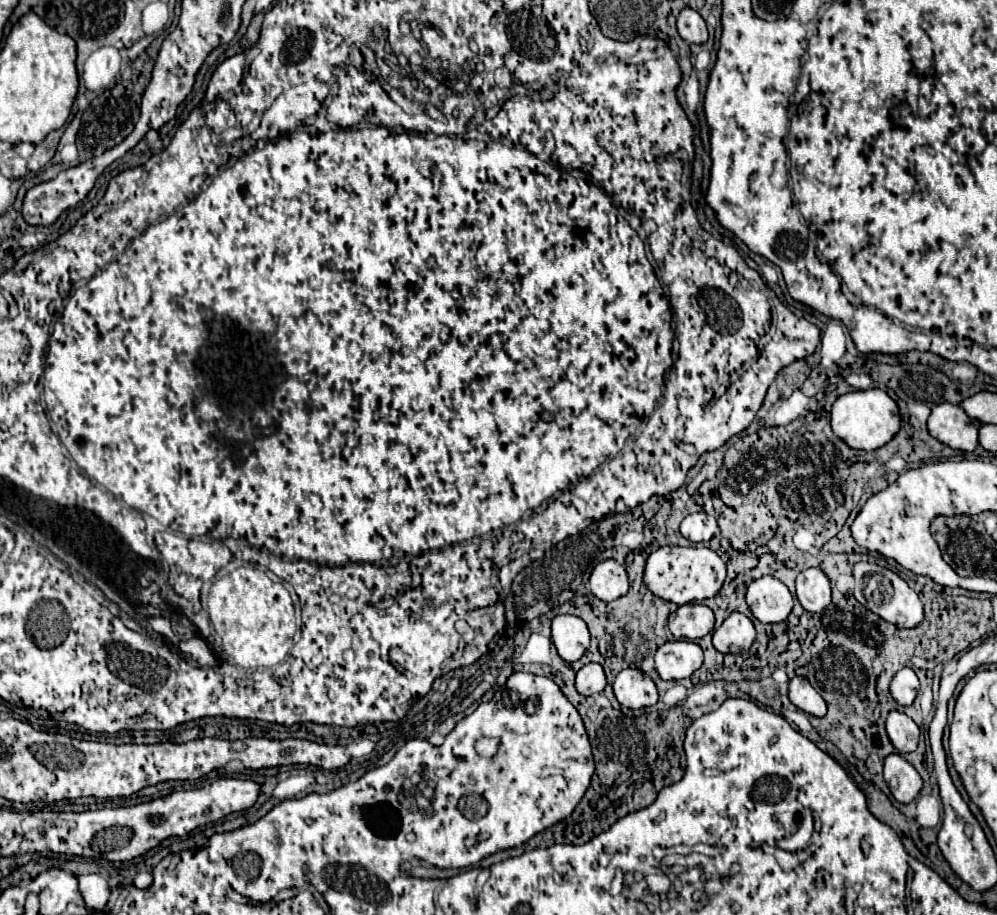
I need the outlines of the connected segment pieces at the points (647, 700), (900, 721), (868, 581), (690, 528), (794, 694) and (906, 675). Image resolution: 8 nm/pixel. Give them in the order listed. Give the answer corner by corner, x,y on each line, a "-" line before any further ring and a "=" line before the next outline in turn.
629,667
623,669
615,681
613,681
613,691
617,701
623,707
629,709
643,709
643,707
651,707
657,703
659,695
657,695
657,687
651,681
651,677
647,677
643,671
=
891,711
887,717
887,735
899,753
913,753
919,743
917,723
901,711
=
859,561
853,567
853,577
855,577
855,589
853,589
855,599
863,607
867,607
875,615
879,615
881,619
885,619
885,621
889,621
889,623
893,623
897,627
917,627
923,621
923,605
921,605
921,599
893,571
889,571
885,567
879,567
877,563
=
705,511
691,513
681,523
681,535
693,543
707,543
719,531
717,519
=
793,677
789,681
789,699
795,707
799,707
809,715
815,715
815,717
827,715
827,705
823,703
823,697
803,677
=
909,667
901,669
891,681
891,695
903,707
909,707
915,701
917,689
919,689
919,679
917,679
915,671

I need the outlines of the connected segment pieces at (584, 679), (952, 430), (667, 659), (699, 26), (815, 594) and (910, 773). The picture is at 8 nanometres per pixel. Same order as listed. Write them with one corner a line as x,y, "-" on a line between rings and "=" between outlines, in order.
589,663
577,671
575,687
577,687
579,695
589,697
589,695
601,693
605,689
605,685
607,685
605,673
603,673
603,667
599,663
=
953,403
935,405
927,421
927,429
935,439
959,451
973,451
979,447
979,427
981,423
977,419
971,419
=
693,641
665,643
655,653
655,669
663,681
691,677
703,663
703,651
=
685,7
679,17
677,17
677,29
679,29
679,35
687,41
687,43
693,43
693,45
703,45
707,43
709,39
709,31
707,31
707,25
703,21
703,17
=
817,567
801,571
797,575
797,599
805,611
823,611
831,603
831,587
827,575
=
897,753
885,759
885,781
899,803
911,803
921,791
921,775

